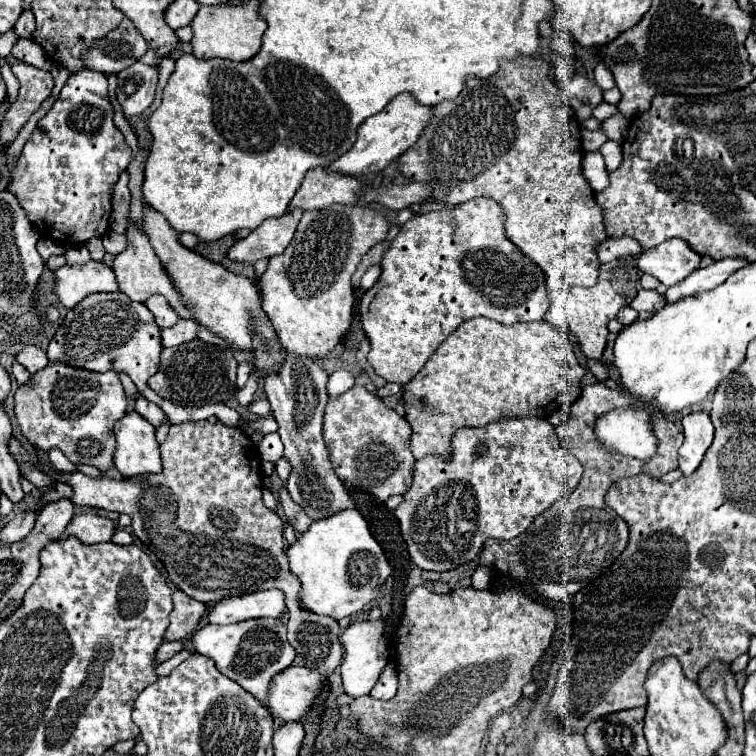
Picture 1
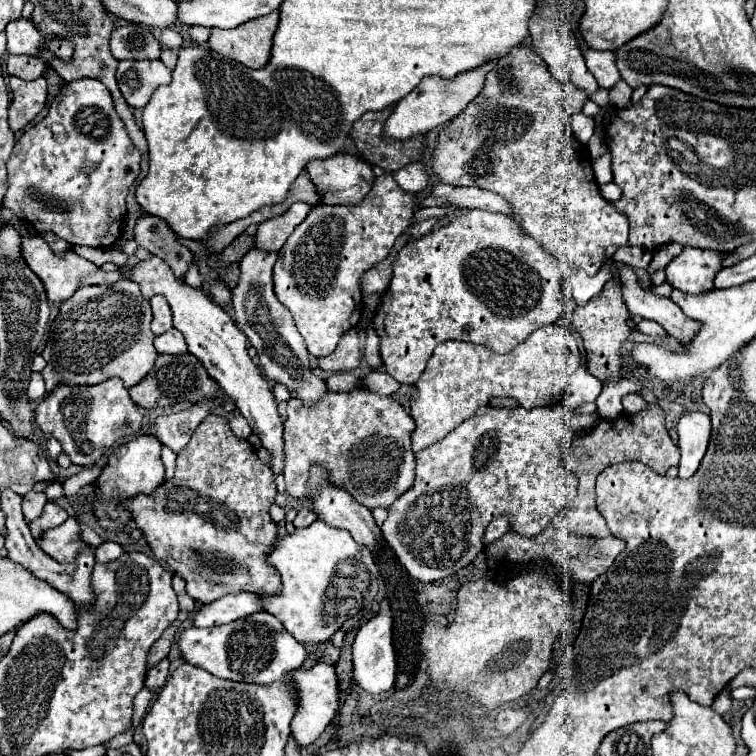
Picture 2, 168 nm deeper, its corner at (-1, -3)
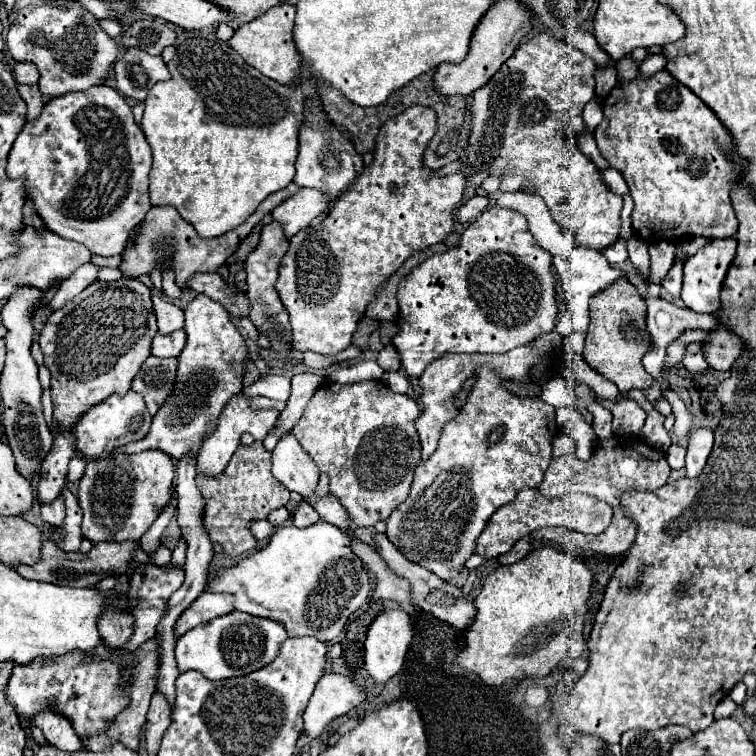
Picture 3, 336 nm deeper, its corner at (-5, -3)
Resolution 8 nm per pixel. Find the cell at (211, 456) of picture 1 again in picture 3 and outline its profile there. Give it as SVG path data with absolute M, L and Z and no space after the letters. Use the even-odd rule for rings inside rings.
M262 443L240 445L224 473L216 479L198 475L196 485L202 491L202 497L206 501L204 509L204 527L214 543L220 543L224 553L228 557L242 557L244 553L250 553L256 549L256 537L250 531L252 521L266 519L272 509L286 507L290 501L290 491L274 479L272 471L272 455L264 449Z

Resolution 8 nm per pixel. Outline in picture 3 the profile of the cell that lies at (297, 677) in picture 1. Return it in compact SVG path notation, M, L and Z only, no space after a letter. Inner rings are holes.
M324 673L304 711L304 733L318 737L336 717L346 715L370 697L370 689L348 675Z

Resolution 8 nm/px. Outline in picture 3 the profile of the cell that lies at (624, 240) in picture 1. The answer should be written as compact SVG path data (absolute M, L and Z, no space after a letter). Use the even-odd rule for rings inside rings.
M620 239L616 243L612 243L608 249L602 251L602 255L608 259L610 265L622 265L626 259L628 259L628 251L626 251L626 245L620 243Z

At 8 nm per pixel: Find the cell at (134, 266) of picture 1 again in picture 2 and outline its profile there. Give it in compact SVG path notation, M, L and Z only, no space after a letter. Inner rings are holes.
M152 255L146 261L136 263L132 269L118 269L112 273L100 273L100 277L84 277L82 285L114 285L120 279L130 279L140 285L140 293L150 299L154 295L164 295L172 315L174 315L174 327L186 337L188 351L196 355L202 365L208 369L208 375L220 383L224 393L236 403L242 417L252 427L252 433L256 433L262 441L262 445L272 453L272 471L280 473L284 467L284 453L282 453L282 421L276 411L276 401L270 391L268 381L260 375L260 369L254 365L254 361L248 357L248 345L244 333L236 327L232 317L222 311L218 305L214 305L208 295L202 289L192 289L182 277L178 279L168 265L164 265L164 259Z

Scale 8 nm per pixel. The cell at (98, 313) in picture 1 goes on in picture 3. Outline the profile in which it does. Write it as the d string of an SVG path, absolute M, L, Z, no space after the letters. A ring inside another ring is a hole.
M122 277L112 283L92 283L48 317L38 343L44 353L44 365L52 373L54 413L50 431L54 433L54 445L40 469L36 487L40 503L56 499L66 485L68 463L76 455L76 437L72 435L76 419L112 393L128 393L134 375L150 355L150 341L156 333L150 289L138 279Z

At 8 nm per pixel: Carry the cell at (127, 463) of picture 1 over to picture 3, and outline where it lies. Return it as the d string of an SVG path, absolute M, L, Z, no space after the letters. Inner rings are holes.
M142 451L134 455L116 453L90 461L78 487L78 503L84 513L82 537L92 543L138 541L170 503L174 483L176 465L162 451Z

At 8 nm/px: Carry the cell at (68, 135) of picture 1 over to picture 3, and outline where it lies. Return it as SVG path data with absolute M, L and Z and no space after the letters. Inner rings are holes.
M98 85L78 93L66 93L64 97L50 99L36 121L28 121L8 155L6 173L10 179L26 179L26 195L32 197L34 207L46 227L64 239L86 245L92 253L110 257L122 255L132 229L148 213L148 171L150 171L150 147L142 129L136 125L128 101L112 87Z

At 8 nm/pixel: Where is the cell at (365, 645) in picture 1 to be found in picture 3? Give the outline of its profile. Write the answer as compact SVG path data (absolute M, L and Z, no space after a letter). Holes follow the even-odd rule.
M402 609L384 611L372 621L372 625L368 629L366 643L364 643L364 665L376 683L386 683L392 675L396 675L402 669L404 657L412 643L412 637L414 637L412 619Z

